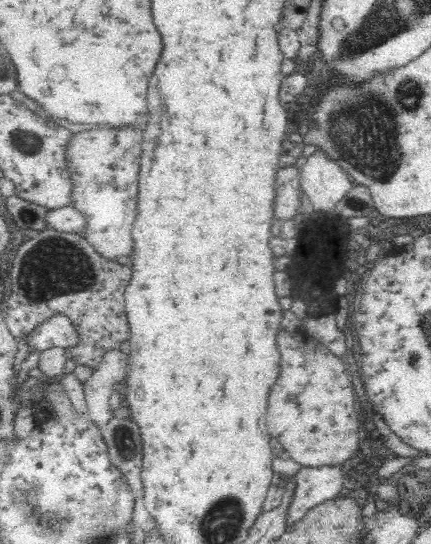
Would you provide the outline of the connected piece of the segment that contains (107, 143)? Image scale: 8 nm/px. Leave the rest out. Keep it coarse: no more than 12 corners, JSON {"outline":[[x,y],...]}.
{"outline":[[143,126],[79,128],[72,204],[99,253],[134,242]]}

